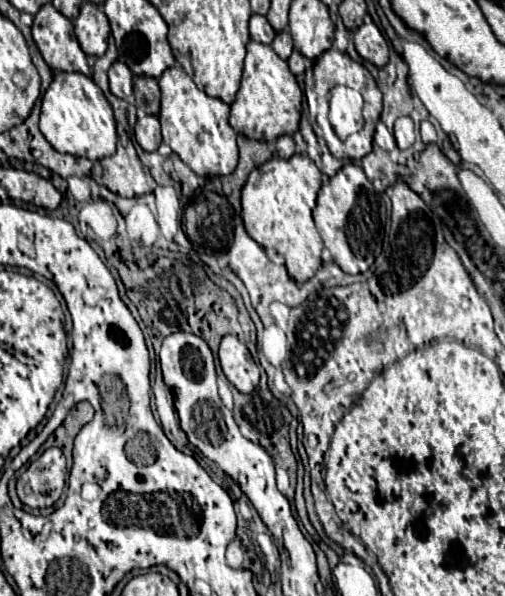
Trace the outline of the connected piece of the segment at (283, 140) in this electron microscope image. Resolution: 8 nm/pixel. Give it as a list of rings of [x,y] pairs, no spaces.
[[[289,135],[279,137],[277,143],[275,143],[275,147],[277,147],[277,155],[279,155],[281,159],[289,159],[289,157],[295,155],[295,141],[293,141]]]

